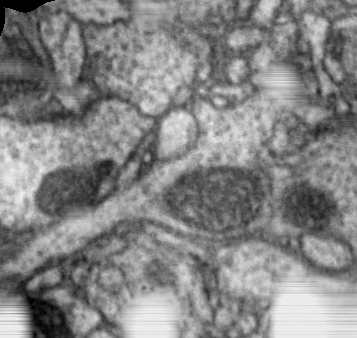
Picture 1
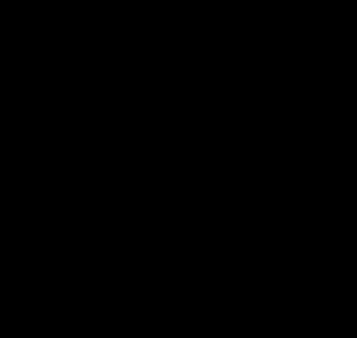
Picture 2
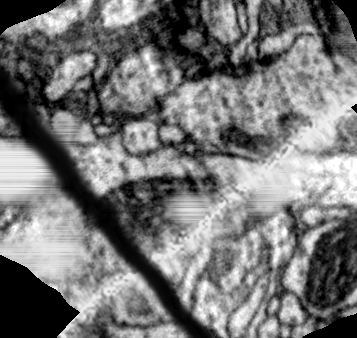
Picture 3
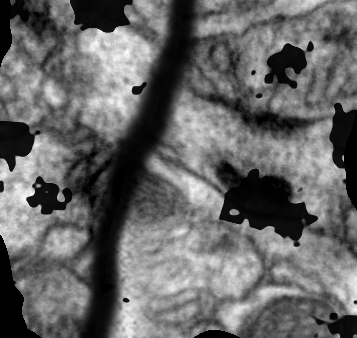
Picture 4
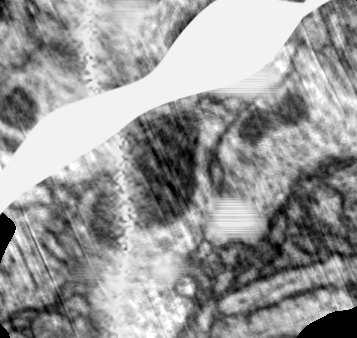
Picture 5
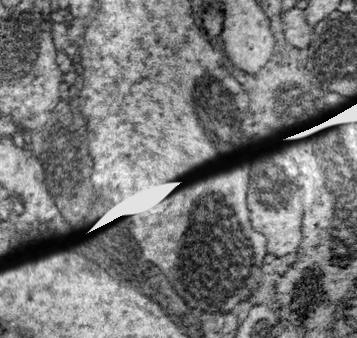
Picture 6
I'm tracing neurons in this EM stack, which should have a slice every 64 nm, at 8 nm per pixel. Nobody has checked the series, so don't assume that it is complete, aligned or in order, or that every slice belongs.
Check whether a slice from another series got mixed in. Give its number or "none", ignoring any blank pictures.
6

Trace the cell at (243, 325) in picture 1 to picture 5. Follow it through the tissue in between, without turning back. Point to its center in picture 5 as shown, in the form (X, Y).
(47, 32)

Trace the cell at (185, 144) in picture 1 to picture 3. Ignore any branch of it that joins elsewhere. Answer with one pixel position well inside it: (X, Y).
(140, 136)

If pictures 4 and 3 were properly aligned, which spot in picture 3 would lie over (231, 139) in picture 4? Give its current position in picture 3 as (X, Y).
(228, 104)

